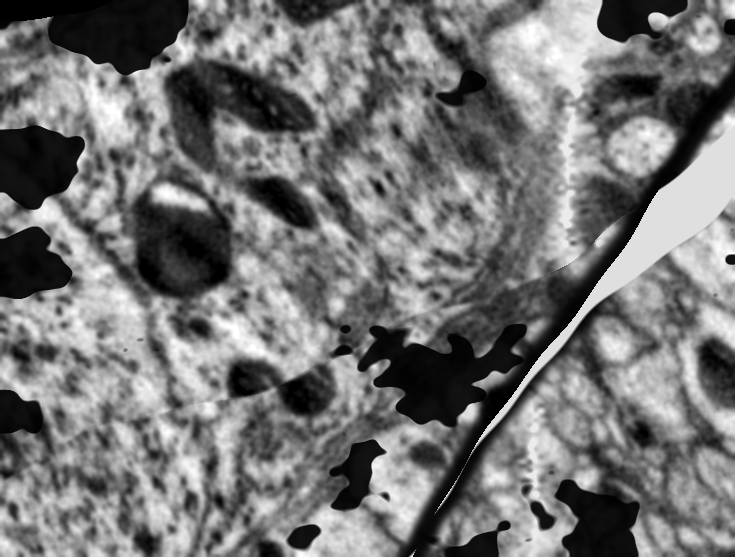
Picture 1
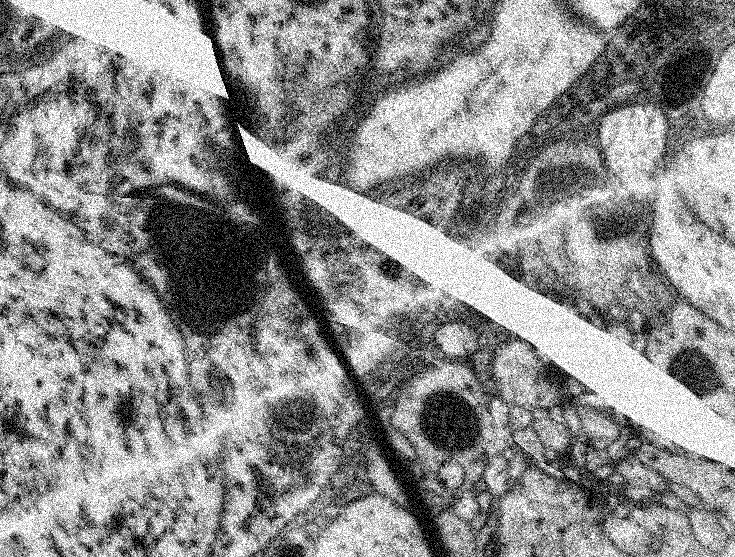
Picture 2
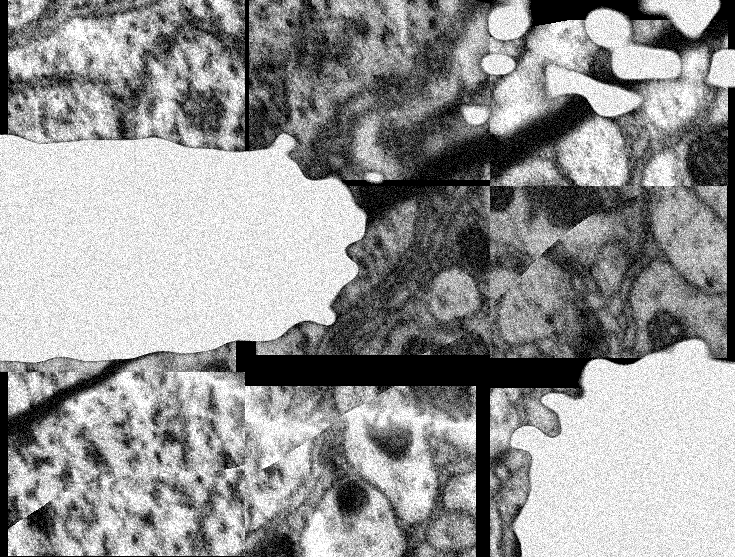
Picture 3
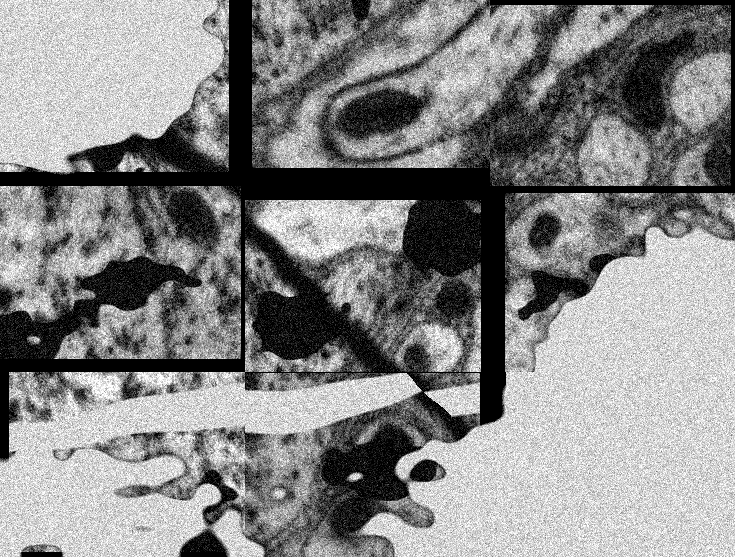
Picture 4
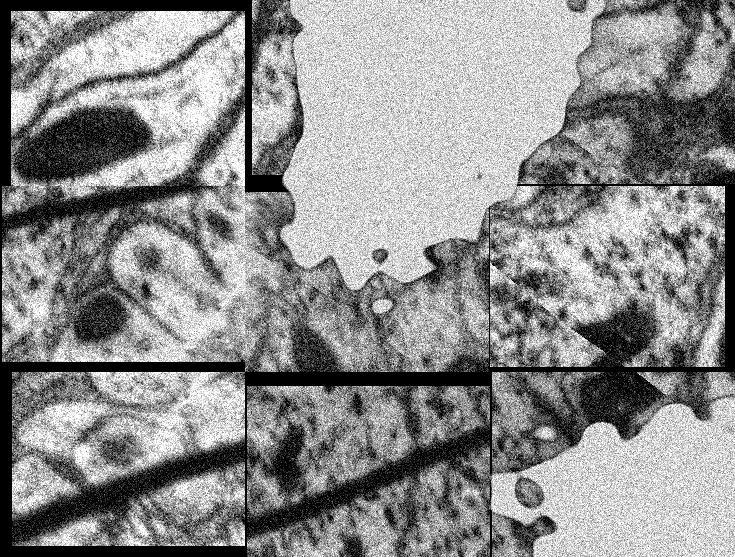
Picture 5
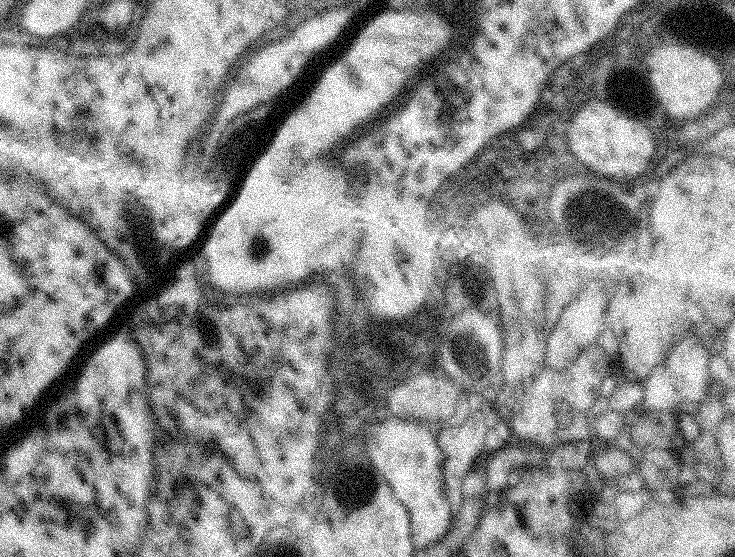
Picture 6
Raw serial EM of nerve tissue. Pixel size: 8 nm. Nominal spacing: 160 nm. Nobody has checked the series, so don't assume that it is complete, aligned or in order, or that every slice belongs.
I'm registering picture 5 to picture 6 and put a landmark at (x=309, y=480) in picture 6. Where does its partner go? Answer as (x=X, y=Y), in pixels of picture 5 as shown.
(x=49, y=304)

